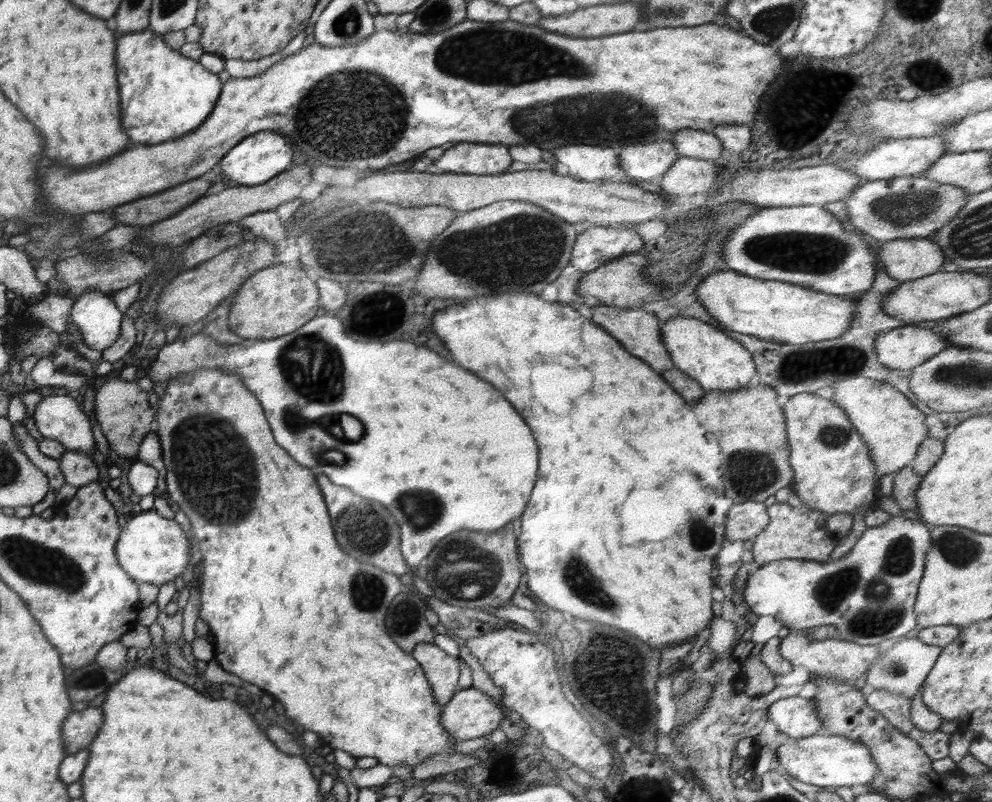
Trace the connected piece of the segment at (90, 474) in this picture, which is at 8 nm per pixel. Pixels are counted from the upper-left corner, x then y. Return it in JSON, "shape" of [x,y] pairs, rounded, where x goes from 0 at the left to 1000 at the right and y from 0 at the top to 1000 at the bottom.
{"shape":[[[67,562],[59,572],[59,584],[67,596],[67,605],[85,607],[99,596],[99,584],[91,567],[83,567],[74,562]]]}

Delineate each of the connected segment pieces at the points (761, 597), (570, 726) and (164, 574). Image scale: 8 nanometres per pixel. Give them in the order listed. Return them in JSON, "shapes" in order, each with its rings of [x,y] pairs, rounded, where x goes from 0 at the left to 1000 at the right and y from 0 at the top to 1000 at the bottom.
{"shapes":[[[[899,643],[893,653],[874,658],[859,683],[846,698],[833,701],[784,698],[766,707],[754,718],[749,736],[750,753],[760,766],[780,768],[796,786],[841,779],[844,796],[869,805],[885,804],[891,798],[913,793],[924,782],[920,762],[933,693],[938,688],[936,656],[928,648]]],[[[510,781],[483,791],[467,802],[474,815],[482,822],[496,850],[506,858],[504,879],[512,889],[524,890],[532,905],[540,908],[542,915],[548,918],[548,928],[556,935],[563,935],[571,945],[571,954],[586,958],[602,971],[613,968],[619,954],[615,933],[569,869],[558,814],[548,799],[540,796],[537,787]]],[[[153,633],[128,647],[126,656],[122,673],[118,676],[117,693],[121,706],[139,727],[147,724],[161,732],[171,723],[175,724],[181,716],[191,716],[192,675],[177,648],[166,646]]]]}

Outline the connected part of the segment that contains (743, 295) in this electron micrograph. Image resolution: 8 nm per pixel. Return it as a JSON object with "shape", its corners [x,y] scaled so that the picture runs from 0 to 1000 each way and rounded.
{"shape":[[[736,335],[716,338],[702,355],[700,369],[719,401],[741,415],[794,430],[825,426],[849,418],[855,413],[863,385],[860,369],[833,367],[796,352],[768,349]]]}

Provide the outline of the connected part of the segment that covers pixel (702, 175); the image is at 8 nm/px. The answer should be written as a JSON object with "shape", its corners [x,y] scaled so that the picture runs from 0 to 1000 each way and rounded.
{"shape":[[[683,196],[666,222],[666,236],[676,243],[710,242],[725,232],[723,208],[719,201]]]}

